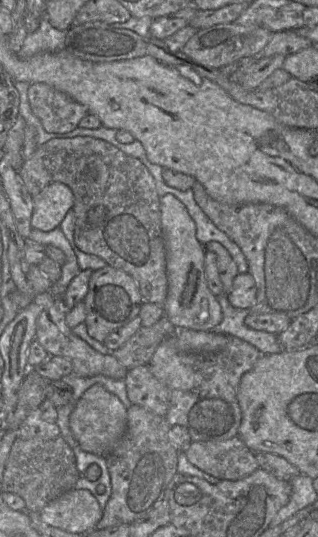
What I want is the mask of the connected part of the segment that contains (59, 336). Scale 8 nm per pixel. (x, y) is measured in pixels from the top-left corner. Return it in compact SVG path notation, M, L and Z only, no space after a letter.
M49 291L34 297L33 303L40 306L40 314L36 321L35 340L39 342L50 357L63 357L68 359L72 364L72 374L74 375L80 377L103 375L115 380L125 380L128 369L113 354L101 354L76 336L66 325L66 313L63 309L58 308L55 300L55 297Z

